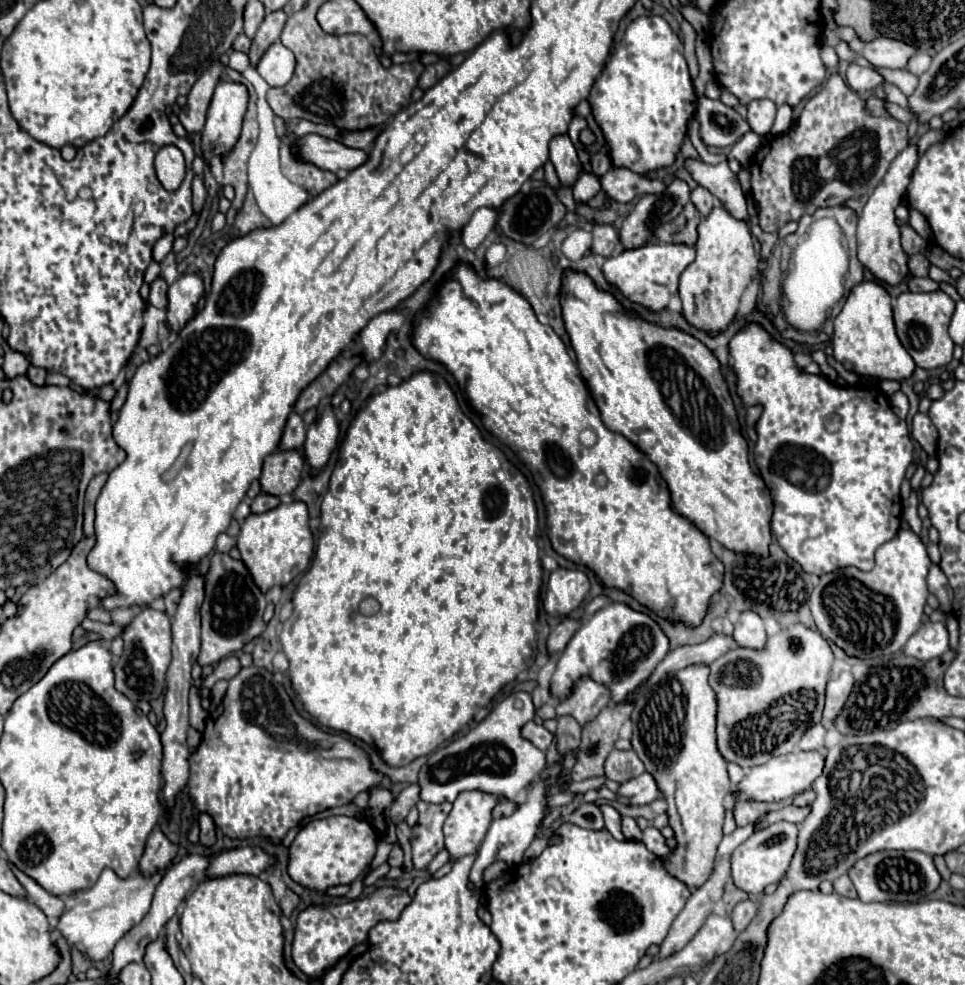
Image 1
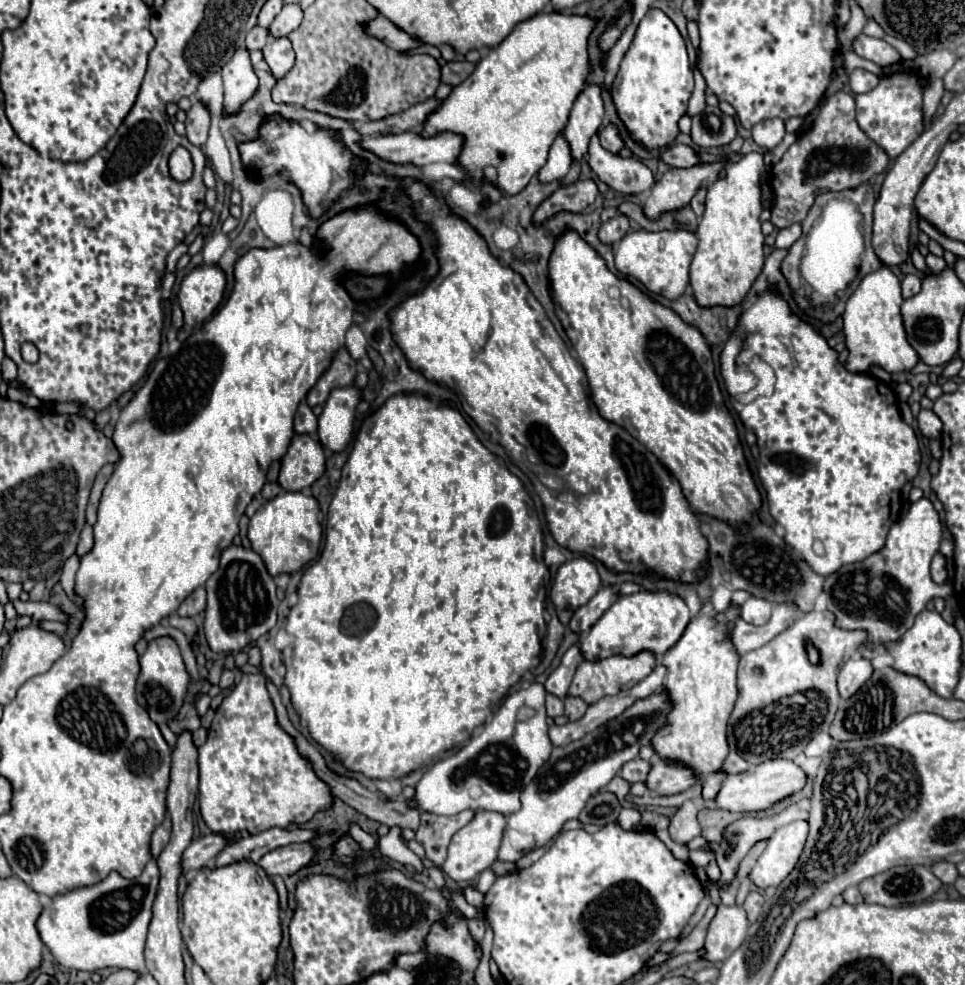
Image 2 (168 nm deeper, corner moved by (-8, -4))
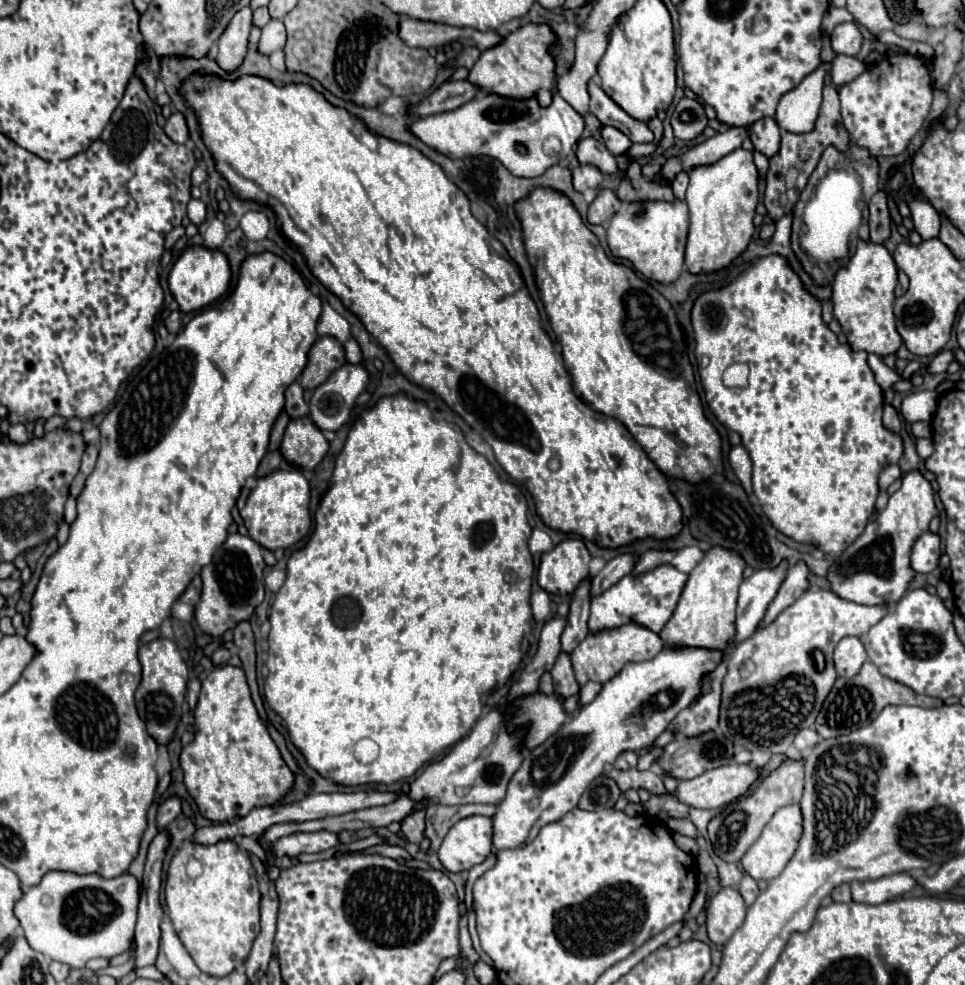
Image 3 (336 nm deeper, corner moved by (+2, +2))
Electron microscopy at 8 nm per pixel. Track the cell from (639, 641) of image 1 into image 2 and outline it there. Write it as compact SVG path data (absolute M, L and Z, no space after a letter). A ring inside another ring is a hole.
M636 592L618 596L618 600L600 616L600 620L580 636L580 648L586 660L602 660L606 656L624 654L634 656L640 650L652 650L662 656L670 646L678 642L686 624L690 622L690 612L686 602L670 592Z

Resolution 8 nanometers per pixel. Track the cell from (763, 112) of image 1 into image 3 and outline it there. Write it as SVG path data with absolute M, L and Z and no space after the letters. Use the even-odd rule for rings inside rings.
M760 118L750 124L748 136L754 144L754 150L762 152L764 156L772 156L780 148L780 128L774 118Z

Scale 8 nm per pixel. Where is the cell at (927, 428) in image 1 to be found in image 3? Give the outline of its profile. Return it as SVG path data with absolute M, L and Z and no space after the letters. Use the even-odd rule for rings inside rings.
M912 392L902 400L902 416L906 422L928 422L936 412L938 392Z

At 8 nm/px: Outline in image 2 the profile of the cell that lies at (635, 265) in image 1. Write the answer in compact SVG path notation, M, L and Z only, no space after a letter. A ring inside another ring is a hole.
M632 230L620 242L614 244L616 268L622 274L638 278L648 290L662 294L670 300L676 300L684 294L690 278L690 262L696 252L698 238L690 230L662 230L662 232L648 232L648 230Z

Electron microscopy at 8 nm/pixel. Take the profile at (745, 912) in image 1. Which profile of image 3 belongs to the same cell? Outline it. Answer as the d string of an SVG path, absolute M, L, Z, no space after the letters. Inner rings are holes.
M748 874L742 878L742 882L740 882L740 886L738 886L738 892L742 894L742 898L744 898L744 902L746 902L746 906L750 906L754 900L756 900L756 896L758 896L758 886L756 886L756 880L752 880Z

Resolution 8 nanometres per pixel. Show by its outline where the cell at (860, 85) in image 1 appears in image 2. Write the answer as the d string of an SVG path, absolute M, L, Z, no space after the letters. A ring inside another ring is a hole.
M856 68L848 74L850 78L850 88L854 94L862 94L862 92L870 92L876 84L878 84L878 76L868 72L868 70L862 70L862 68Z

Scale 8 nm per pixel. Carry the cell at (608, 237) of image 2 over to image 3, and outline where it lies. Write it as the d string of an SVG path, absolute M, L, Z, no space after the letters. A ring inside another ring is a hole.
M608 188L600 190L596 200L588 208L588 222L590 224L604 224L606 220L610 220L618 212L620 204L622 202L616 198L616 194L612 190L608 190Z

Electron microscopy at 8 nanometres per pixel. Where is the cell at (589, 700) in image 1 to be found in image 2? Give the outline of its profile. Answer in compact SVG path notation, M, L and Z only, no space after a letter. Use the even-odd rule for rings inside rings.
M642 650L634 656L610 656L610 658L604 658L604 660L596 660L596 662L590 662L590 660L584 660L576 674L574 674L574 680L570 684L570 694L572 696L580 696L584 698L588 704L594 704L596 700L600 700L602 696L610 696L610 694L618 694L620 690L624 688L632 688L634 684L638 684L638 680L646 678L658 664L658 656L650 650Z

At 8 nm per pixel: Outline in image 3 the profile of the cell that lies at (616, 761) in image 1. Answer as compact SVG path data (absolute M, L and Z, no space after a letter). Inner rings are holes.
M622 752L620 756L618 756L618 760L614 762L614 768L618 768L618 770L628 770L628 768L636 768L636 762L638 762L638 756L636 756L636 752Z

